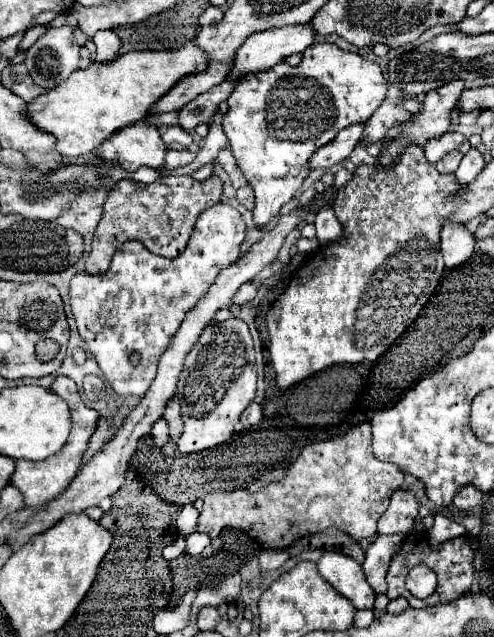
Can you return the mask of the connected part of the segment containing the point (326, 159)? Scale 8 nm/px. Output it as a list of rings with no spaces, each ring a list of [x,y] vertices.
[[[353,123],[351,127],[345,127],[345,131],[341,131],[341,135],[337,135],[337,139],[333,139],[333,143],[327,143],[325,147],[321,147],[321,151],[317,151],[317,155],[313,155],[313,169],[321,167],[321,169],[329,169],[341,161],[345,161],[351,151],[357,147],[357,143],[363,137],[363,127],[365,123]]]

